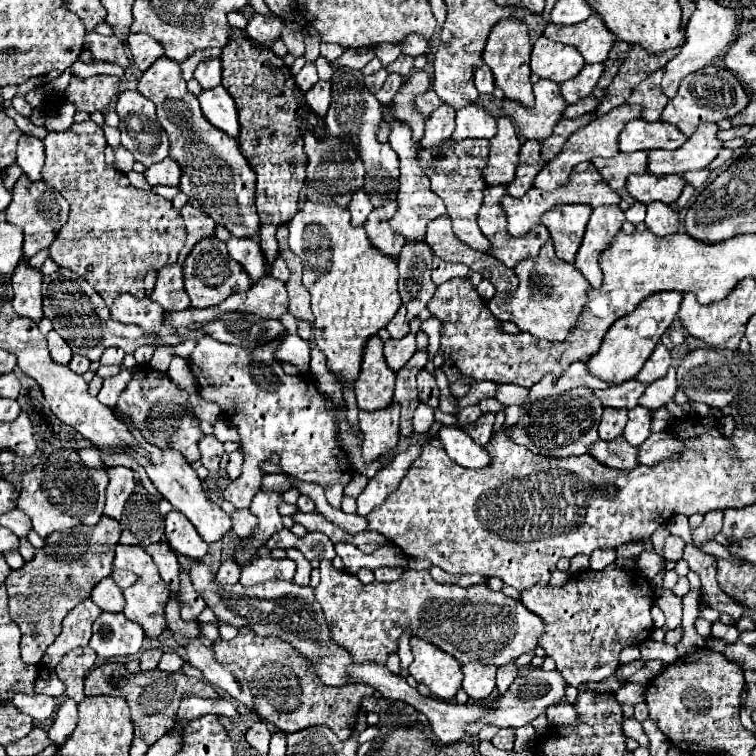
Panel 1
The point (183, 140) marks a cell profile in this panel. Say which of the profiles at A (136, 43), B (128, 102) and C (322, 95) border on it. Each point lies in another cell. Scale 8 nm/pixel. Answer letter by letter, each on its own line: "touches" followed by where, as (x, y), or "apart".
A: touches (152, 63)
B: touches (156, 118)
C: apart

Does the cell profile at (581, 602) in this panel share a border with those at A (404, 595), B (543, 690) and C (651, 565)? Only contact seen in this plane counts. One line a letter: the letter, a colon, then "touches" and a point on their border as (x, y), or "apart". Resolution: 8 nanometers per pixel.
A: touches (538, 616)
B: touches (562, 675)
C: touches (641, 574)

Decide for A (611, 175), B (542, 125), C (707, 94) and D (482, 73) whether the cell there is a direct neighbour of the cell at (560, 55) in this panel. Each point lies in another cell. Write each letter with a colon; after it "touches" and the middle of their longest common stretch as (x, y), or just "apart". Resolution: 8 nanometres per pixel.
A: apart
B: touches (550, 80)
C: apart
D: apart

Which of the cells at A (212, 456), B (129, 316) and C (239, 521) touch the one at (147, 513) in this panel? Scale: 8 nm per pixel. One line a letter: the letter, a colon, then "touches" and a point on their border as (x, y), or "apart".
A: apart
B: apart
C: apart

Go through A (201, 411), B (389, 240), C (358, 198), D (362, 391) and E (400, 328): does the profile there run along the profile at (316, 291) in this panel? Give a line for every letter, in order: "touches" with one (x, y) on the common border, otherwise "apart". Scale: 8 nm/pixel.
A: apart
B: touches (374, 244)
C: touches (350, 218)
D: touches (361, 357)
E: touches (393, 316)

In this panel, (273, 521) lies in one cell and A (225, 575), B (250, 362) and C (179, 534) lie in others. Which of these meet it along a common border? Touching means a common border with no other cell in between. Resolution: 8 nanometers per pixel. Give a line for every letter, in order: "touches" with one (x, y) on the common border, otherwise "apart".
A: touches (236, 560)
B: touches (252, 498)
C: apart

